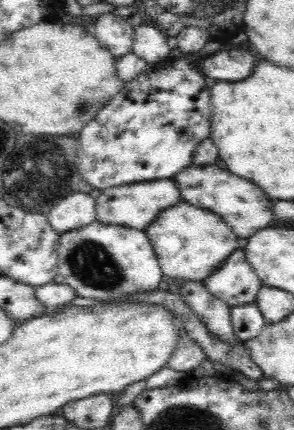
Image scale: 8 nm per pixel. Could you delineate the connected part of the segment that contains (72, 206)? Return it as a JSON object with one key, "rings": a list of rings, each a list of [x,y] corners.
{"rings":[[[74,193],[63,197],[47,213],[50,226],[59,234],[86,227],[96,220],[94,197],[86,193]]]}

